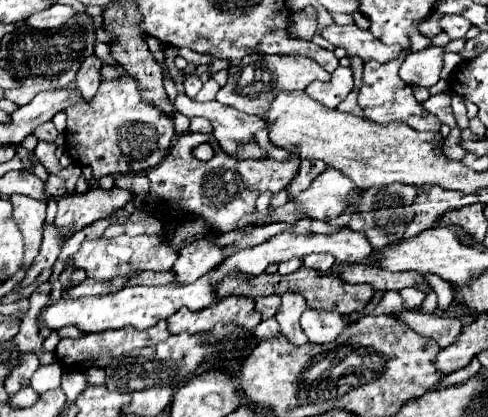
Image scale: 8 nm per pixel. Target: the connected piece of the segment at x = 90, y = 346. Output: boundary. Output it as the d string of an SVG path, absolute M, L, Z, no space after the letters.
M160 320L158 324L154 324L150 330L136 330L136 328L120 328L116 332L96 332L96 334L84 334L80 338L64 338L60 340L60 344L56 346L56 362L60 362L66 370L86 370L86 368L106 368L110 364L112 358L122 356L126 352L132 352L136 348L144 348L144 346L154 346L162 340L166 340L168 328L166 328L166 320Z

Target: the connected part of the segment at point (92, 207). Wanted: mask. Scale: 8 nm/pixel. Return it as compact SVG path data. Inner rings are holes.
M114 186L108 192L94 188L86 194L66 194L58 198L58 214L54 224L64 236L70 236L82 230L84 226L90 226L98 218L114 214L128 200L132 200L132 194L118 186Z

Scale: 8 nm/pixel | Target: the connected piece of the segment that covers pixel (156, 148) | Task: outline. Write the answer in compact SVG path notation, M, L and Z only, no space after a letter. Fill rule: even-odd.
M132 76L102 82L90 102L72 104L64 112L68 116L64 150L76 164L90 166L94 180L108 174L136 174L154 168L164 160L176 136L174 120L142 100Z

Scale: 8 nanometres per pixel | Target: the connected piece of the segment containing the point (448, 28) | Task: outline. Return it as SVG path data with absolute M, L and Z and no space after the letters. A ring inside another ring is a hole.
M446 14L440 20L440 26L450 38L464 38L464 34L470 30L472 24L468 24L468 20L464 20L464 16L460 14Z

